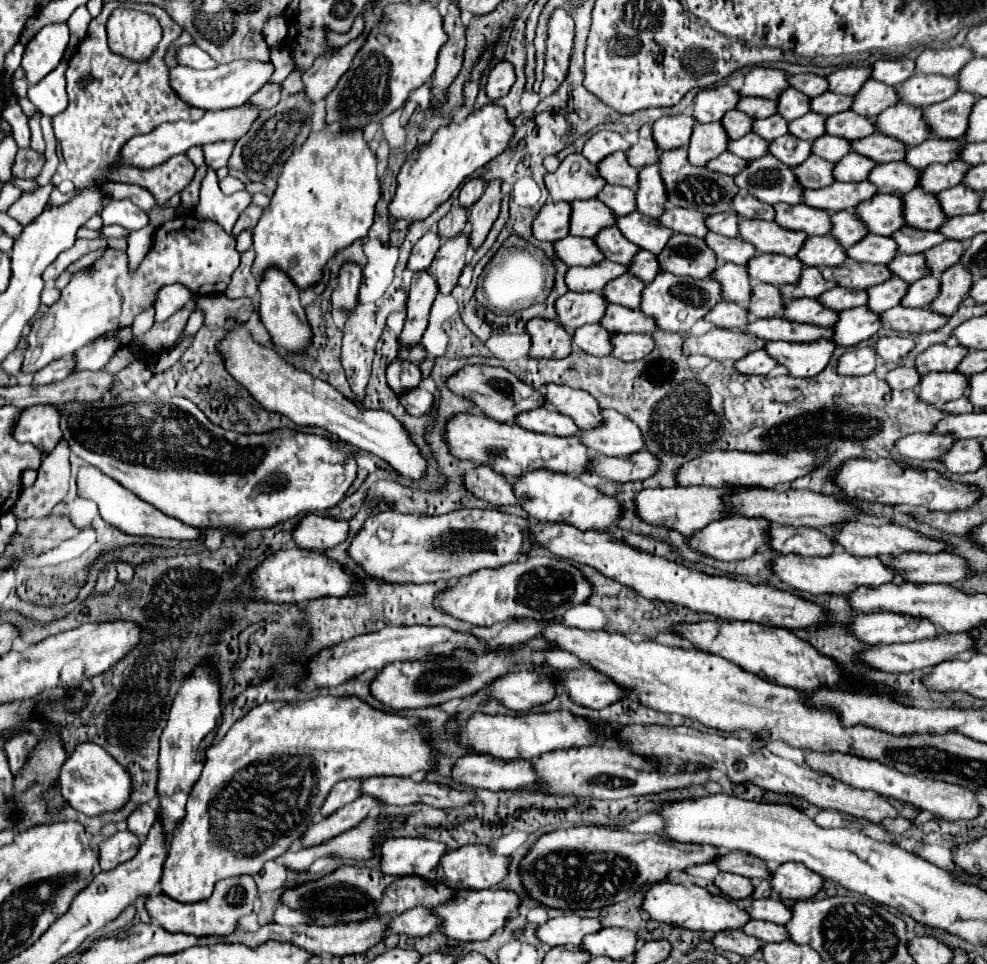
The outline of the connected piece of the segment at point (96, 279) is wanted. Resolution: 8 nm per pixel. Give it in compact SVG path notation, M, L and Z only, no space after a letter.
M205 166L197 168L189 186L185 186L179 196L181 204L187 208L183 218L161 224L155 230L153 246L145 260L139 264L137 272L127 270L127 254L107 248L107 252L93 264L93 272L77 272L73 280L63 288L59 302L47 308L41 318L31 322L27 334L27 350L23 354L25 374L37 372L53 360L69 358L81 346L105 332L129 326L133 318L155 302L155 294L165 284L183 284L199 296L223 294L231 282L231 274L239 266L239 252L235 248L235 238L227 234L215 222L201 222L193 216L193 208L199 200L199 186L205 178Z

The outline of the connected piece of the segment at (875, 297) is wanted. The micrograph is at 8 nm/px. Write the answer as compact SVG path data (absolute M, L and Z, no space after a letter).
M889 278L887 282L881 282L879 286L871 286L871 290L867 290L867 308L881 314L893 306L901 304L901 298L907 294L909 284L899 280L899 278Z

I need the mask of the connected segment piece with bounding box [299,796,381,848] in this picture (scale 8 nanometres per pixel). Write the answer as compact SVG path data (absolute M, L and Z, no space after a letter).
M359 796L355 802L339 808L337 812L333 812L331 816L323 818L321 822L317 822L315 826L311 826L301 838L301 846L309 848L309 846L319 846L339 834L343 834L349 828L355 828L359 822L363 822L371 810L381 808L381 804L375 798L369 796Z

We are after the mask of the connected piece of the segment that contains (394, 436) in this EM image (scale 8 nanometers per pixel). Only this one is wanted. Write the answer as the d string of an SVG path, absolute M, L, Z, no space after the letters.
M233 324L229 328L227 338L219 344L219 352L223 354L225 366L231 372L231 376L241 386L245 386L265 410L279 412L291 418L299 426L325 428L327 432L339 436L341 440L351 442L355 448L383 458L403 476L417 480L425 474L425 468L427 468L425 460L421 458L419 450L411 442L407 430L389 412L383 412L383 410L363 412L327 382L313 378L311 374L303 370L293 368L271 346L263 346L255 342L251 332L245 330L243 326Z

